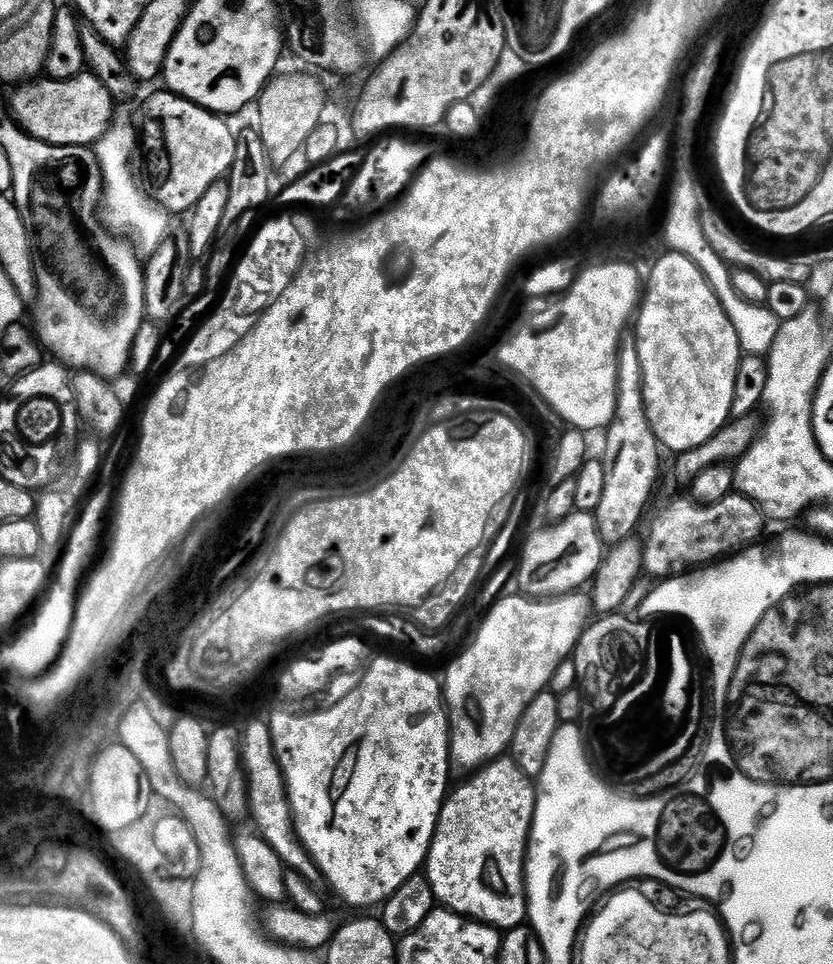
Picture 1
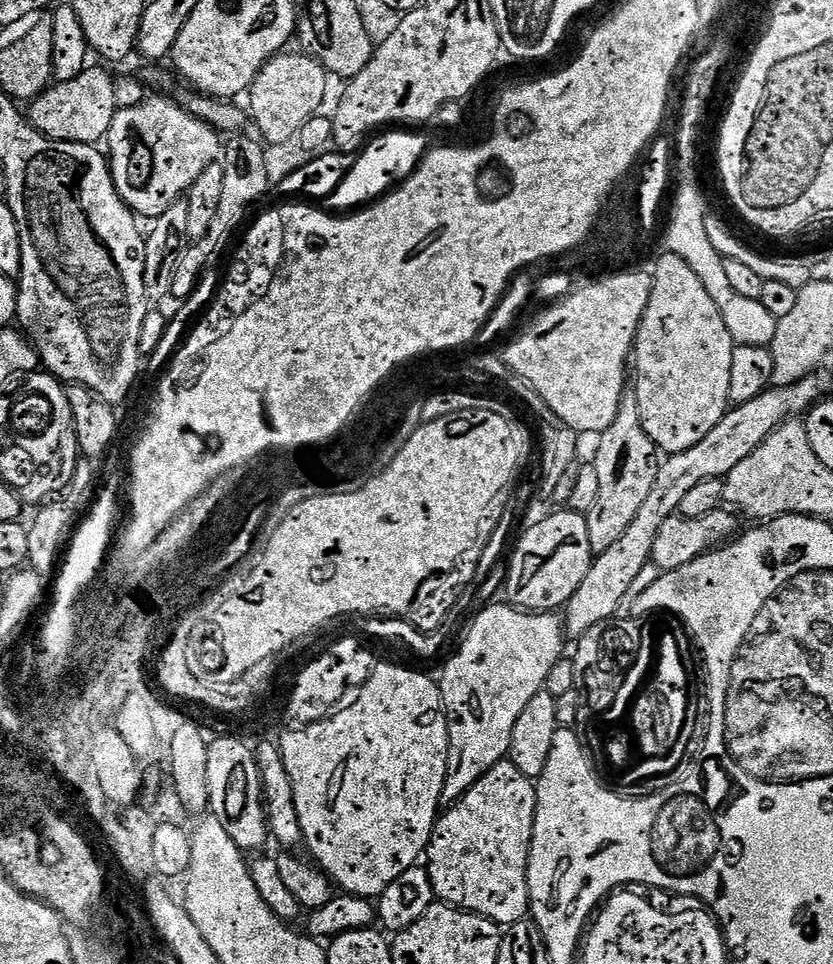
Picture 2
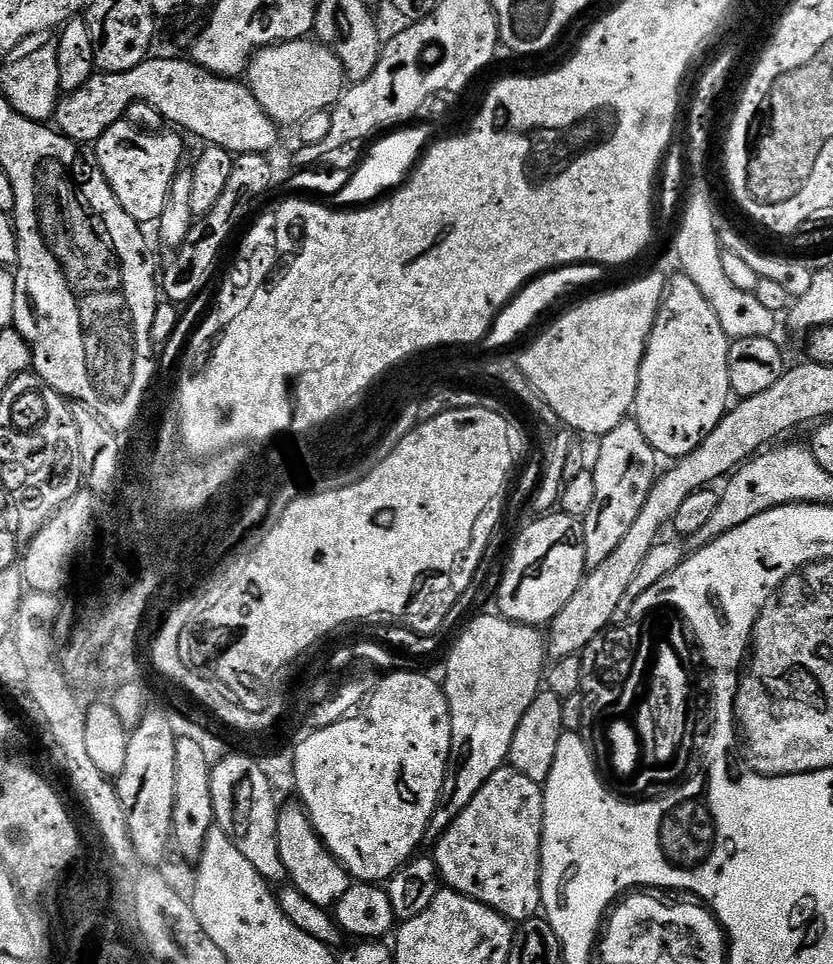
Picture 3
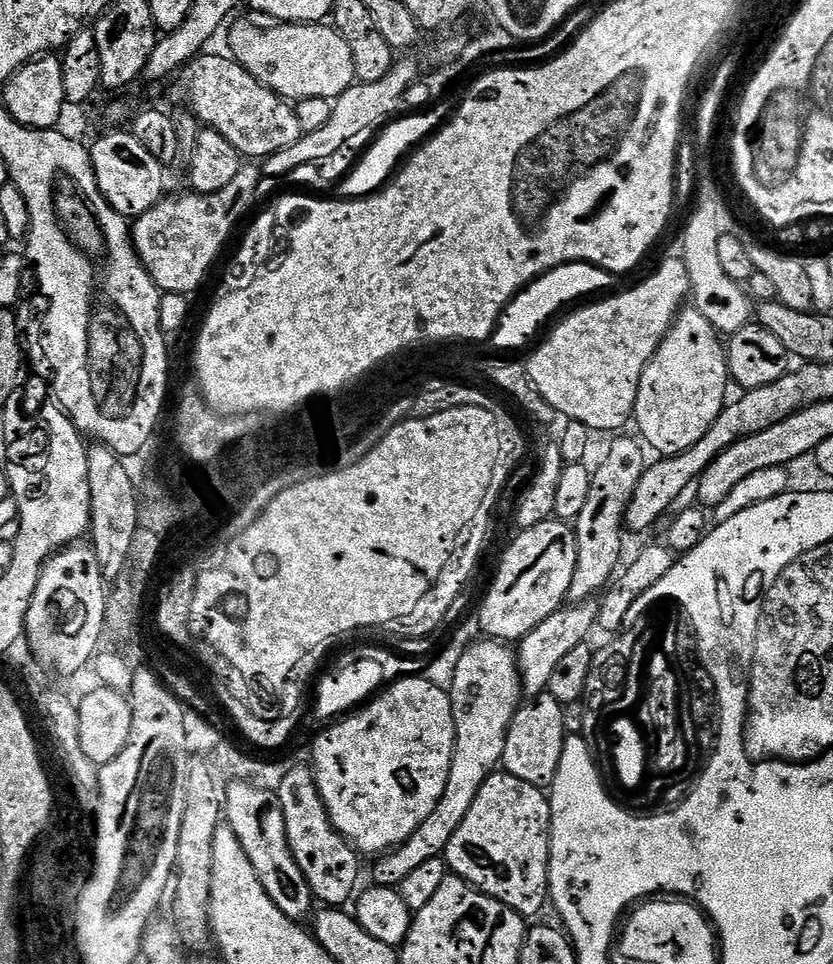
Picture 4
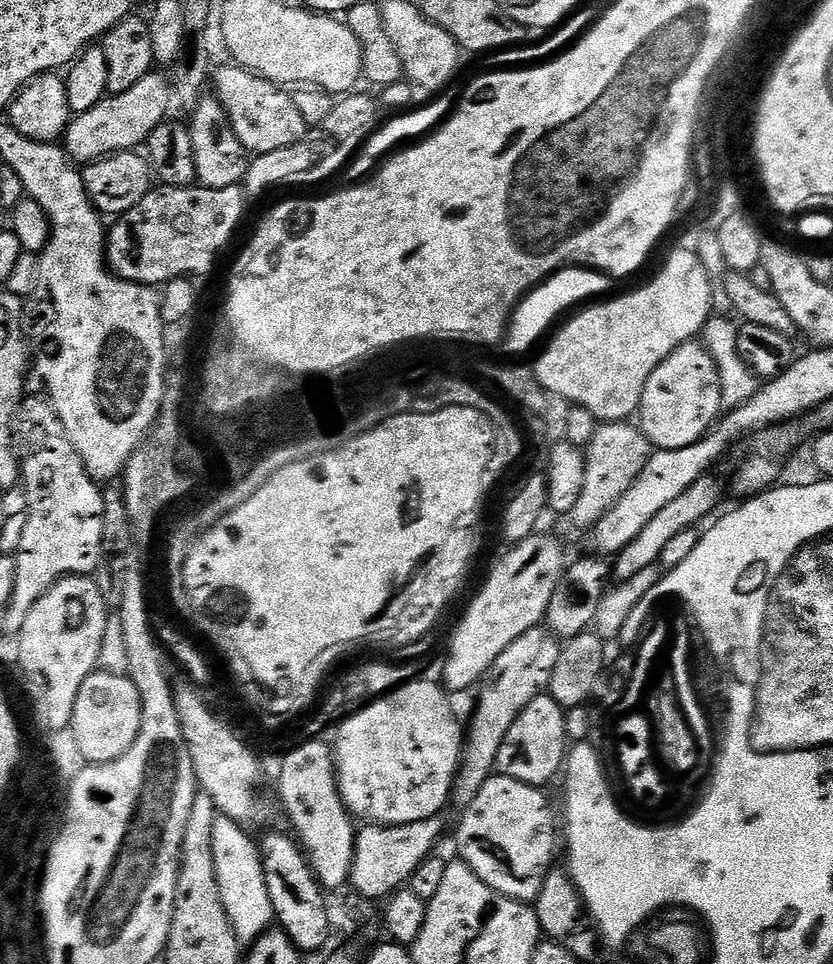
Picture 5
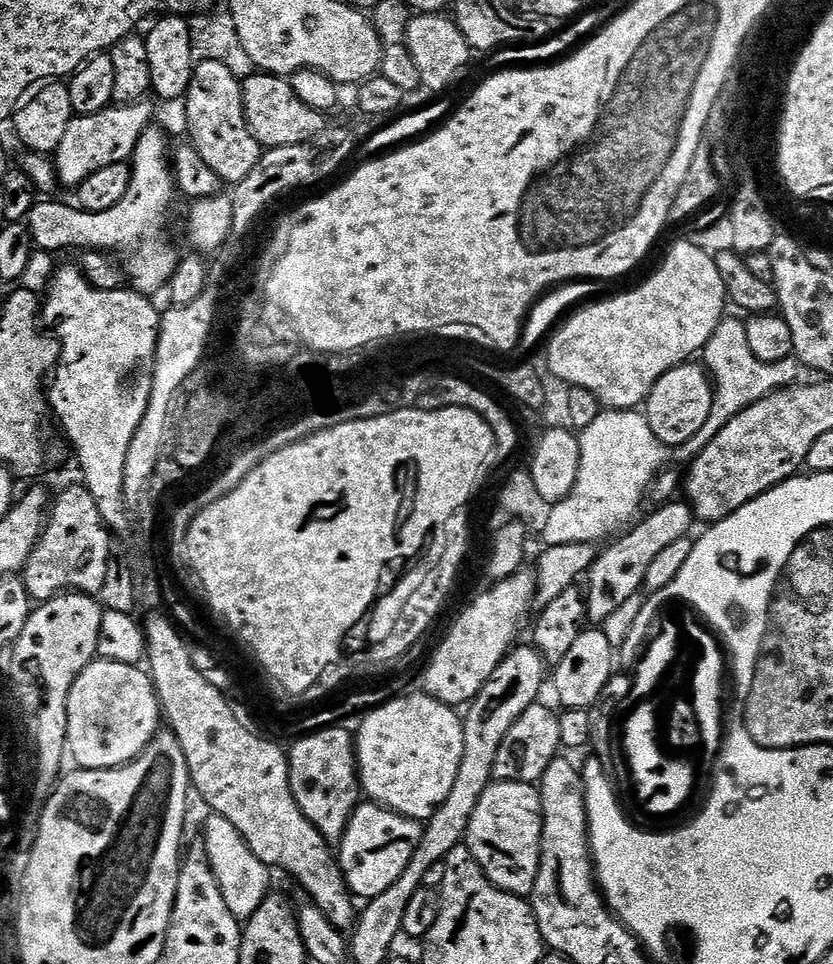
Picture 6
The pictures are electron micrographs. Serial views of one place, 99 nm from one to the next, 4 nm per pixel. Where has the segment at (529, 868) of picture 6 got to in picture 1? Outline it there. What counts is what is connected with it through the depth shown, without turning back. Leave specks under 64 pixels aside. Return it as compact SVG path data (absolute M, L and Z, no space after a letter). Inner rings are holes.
M510 758L492 760L475 769L465 784L449 791L436 833L428 851L426 875L437 901L447 911L457 912L469 920L491 924L497 930L519 928L528 919L528 897L524 886L524 858L528 851L528 835L536 809L536 789L533 777L528 776Z

